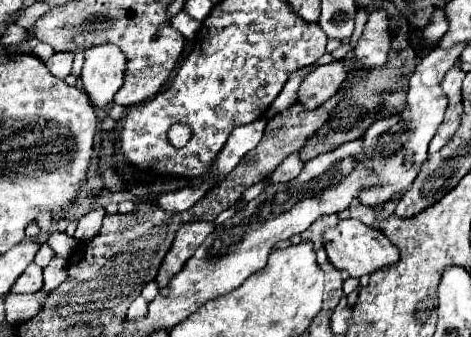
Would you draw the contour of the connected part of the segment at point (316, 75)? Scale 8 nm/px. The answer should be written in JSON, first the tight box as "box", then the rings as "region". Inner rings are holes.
{"box":[297,62,347,110],"region":[[[341,62],[317,66],[301,82],[299,92],[297,92],[297,100],[303,106],[307,106],[307,110],[317,108],[319,104],[329,100],[339,90],[345,76],[347,76],[347,68]]]}

